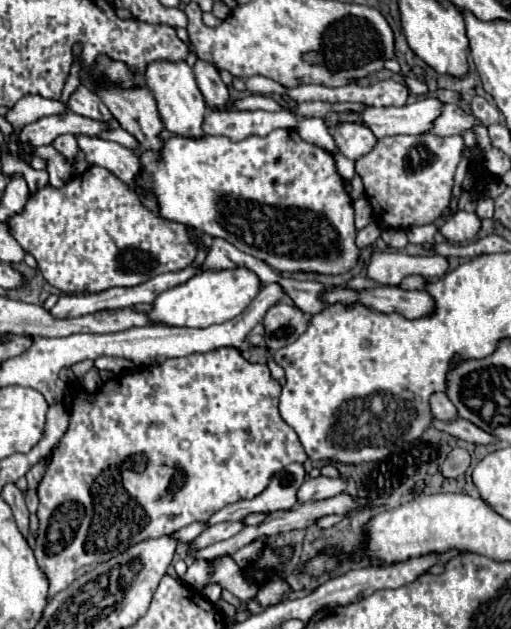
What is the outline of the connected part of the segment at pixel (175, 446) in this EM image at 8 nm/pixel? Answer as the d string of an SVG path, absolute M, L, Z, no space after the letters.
M221 348L205 354L189 354L185 358L171 358L159 366L147 366L127 374L117 374L107 382L103 382L91 400L87 398L85 390L71 386L67 396L67 402L71 402L69 428L63 434L61 444L55 448L51 462L45 470L45 476L37 488L39 536L35 542L35 558L37 558L37 566L45 570L45 578L49 578L49 598L65 590L83 572L91 570L101 562L107 562L111 556L125 552L129 546L135 546L137 542L145 542L145 538L161 538L161 534L173 534L193 522L205 522L211 514L215 514L223 506L239 500L249 500L261 494L265 486L269 486L273 474L281 472L287 464L293 462L303 464L307 460L307 454L295 430L279 414L279 396L281 396L281 384L271 376L267 364L253 364L245 360L237 348Z

